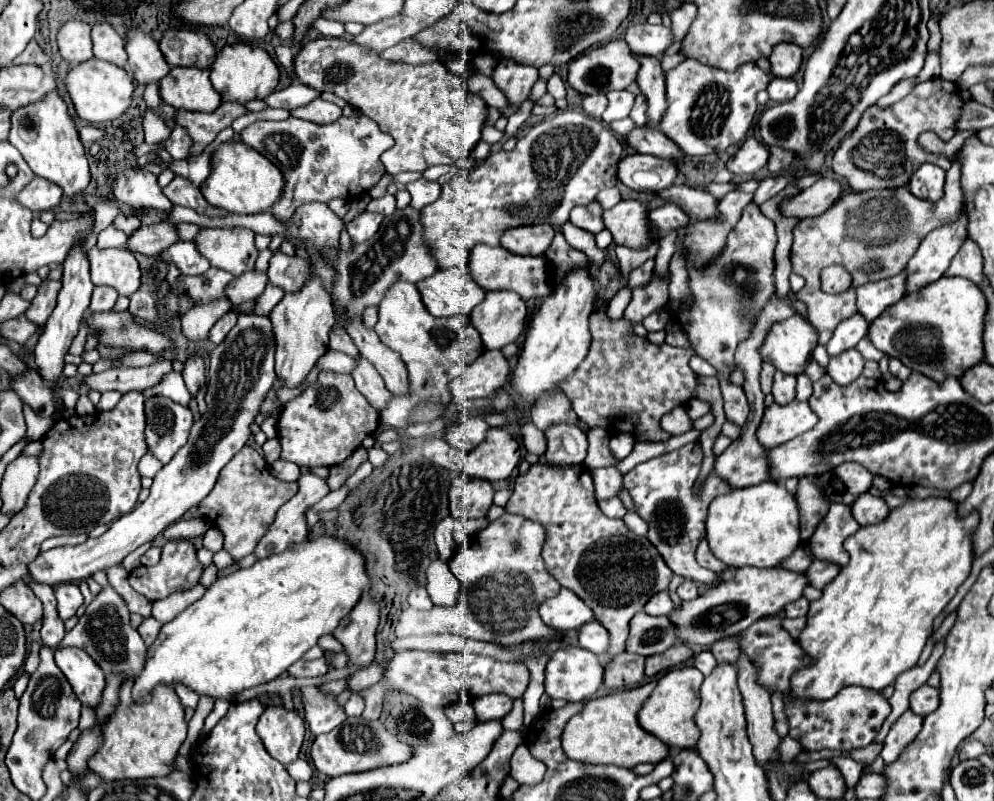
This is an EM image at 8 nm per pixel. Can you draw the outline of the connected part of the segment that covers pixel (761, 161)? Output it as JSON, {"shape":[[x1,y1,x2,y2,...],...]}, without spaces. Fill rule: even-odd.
{"shape":[[747,138,741,148,727,160,725,168,737,176,755,174,767,164,767,148,757,138]]}

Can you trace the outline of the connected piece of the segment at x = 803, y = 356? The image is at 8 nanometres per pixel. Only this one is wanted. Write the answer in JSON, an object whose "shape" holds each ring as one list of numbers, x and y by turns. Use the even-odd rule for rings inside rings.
{"shape":[[799,314,771,326,763,342,763,360,775,364,785,374,801,374,807,368,807,358,817,346,817,330]]}

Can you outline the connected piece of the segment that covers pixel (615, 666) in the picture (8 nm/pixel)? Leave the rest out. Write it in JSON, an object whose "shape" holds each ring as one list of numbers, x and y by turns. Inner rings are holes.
{"shape":[[619,654,611,666,605,666,605,686,611,690,621,690,631,684,639,684,643,680,643,658,635,654]]}

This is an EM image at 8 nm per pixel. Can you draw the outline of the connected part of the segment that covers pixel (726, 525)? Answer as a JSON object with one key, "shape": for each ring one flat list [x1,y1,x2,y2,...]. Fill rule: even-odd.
{"shape":[[761,482,717,496,709,504,705,528,715,558,733,568,775,568,801,544,797,502,781,482]]}

